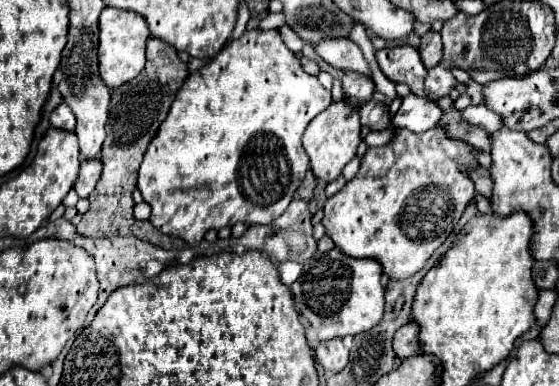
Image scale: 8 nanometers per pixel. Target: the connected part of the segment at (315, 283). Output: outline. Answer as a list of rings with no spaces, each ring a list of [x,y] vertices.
[[[333,247],[327,253],[319,253],[303,263],[301,277],[291,285],[295,307],[303,315],[303,319],[309,323],[317,339],[329,339],[329,337],[347,337],[365,333],[371,327],[375,327],[385,311],[385,287],[381,283],[383,267],[375,259],[355,259],[345,253],[341,253],[337,247]]]

